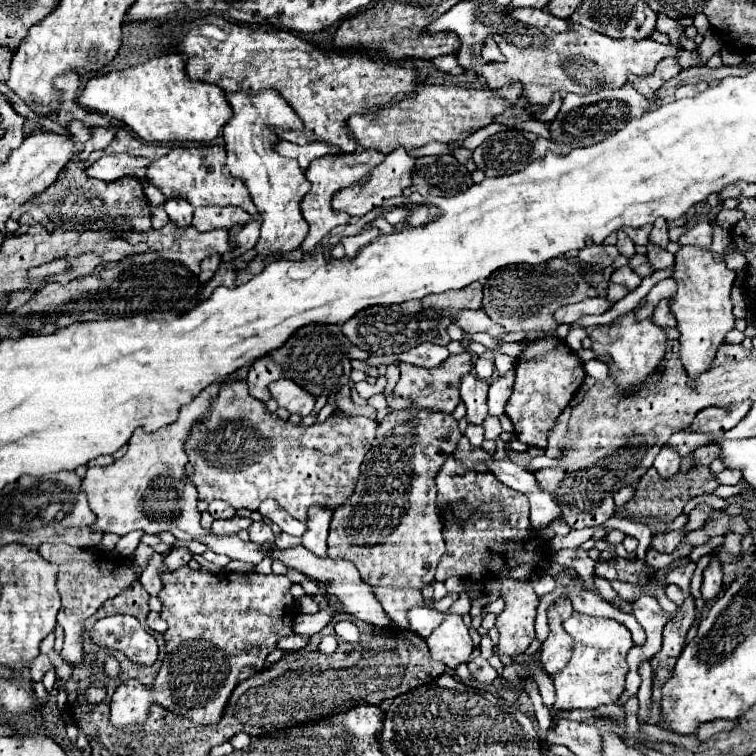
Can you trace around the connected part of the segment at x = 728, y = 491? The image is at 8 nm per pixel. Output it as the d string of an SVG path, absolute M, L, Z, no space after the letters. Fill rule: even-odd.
M741 480L738 484L736 485L720 485L714 492L713 494L721 497L721 498L728 498L730 496L736 495L740 493L740 491L746 487L748 484L745 480Z

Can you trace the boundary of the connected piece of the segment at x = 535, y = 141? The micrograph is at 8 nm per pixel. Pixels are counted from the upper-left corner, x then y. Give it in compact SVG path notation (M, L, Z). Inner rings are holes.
M501 131L487 137L475 151L473 161L487 177L501 177L525 169L535 159L543 159L549 141L525 131Z

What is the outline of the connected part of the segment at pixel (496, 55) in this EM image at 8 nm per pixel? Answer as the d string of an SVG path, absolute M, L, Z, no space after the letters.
M485 41L485 47L483 47L483 61L485 63L493 63L493 61L503 61L503 53L499 51L497 43L495 41Z

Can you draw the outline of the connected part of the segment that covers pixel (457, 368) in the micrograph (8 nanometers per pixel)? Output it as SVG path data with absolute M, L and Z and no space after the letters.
M469 351L445 359L439 367L435 369L423 369L415 367L409 363L401 363L401 379L395 385L395 395L409 397L411 407L423 407L423 409L433 409L433 411L443 411L443 413L453 413L453 409L459 403L459 381L465 373L469 373L473 367L473 355Z

